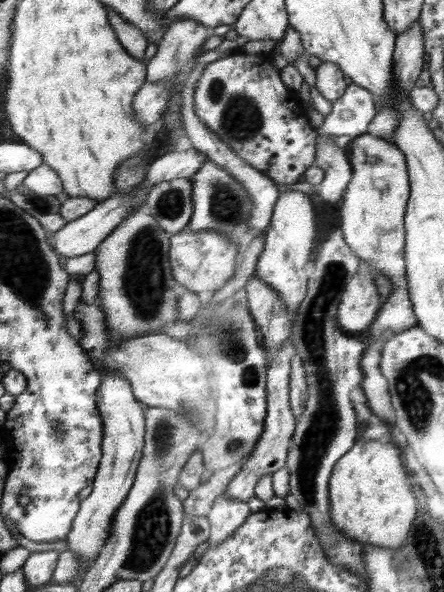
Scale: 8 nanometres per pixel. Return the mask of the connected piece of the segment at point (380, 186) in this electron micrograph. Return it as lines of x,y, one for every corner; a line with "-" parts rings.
367,133
358,135
353,138
345,147
347,155
351,164
351,180
349,181
348,187
346,188
343,199
343,205
341,205
341,228
343,228
344,239
347,241
349,248
352,249
358,256
360,256
361,261
372,263
373,267
379,268
379,272
385,276
388,276
390,282
392,283
392,292
388,295
385,303
381,309
380,315
377,315
376,322
370,327
369,336
370,341
385,340
389,339
393,335
400,334
402,331
411,329
418,325
415,315
415,308
412,305
411,296
408,292
408,278
407,278
407,263
405,261
405,256
403,253
404,247
407,245
407,229
404,227
404,218
407,214
408,200
411,198
411,181
408,179
408,166
407,166
407,156
402,152
395,143
388,141
387,139
378,138
375,135
369,135

